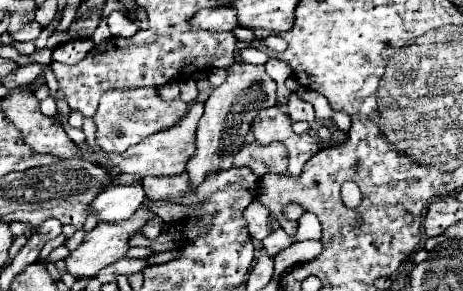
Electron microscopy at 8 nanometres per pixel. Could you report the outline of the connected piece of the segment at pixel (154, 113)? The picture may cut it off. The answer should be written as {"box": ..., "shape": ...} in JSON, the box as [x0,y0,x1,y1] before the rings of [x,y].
{"box":[93,88,187,154],"shape":[[[131,88],[131,90],[107,90],[107,94],[101,96],[99,108],[93,116],[97,126],[97,144],[111,154],[121,154],[127,148],[139,144],[139,140],[167,130],[175,126],[187,112],[187,104],[183,100],[171,100],[165,102],[159,96],[157,88]]]}

